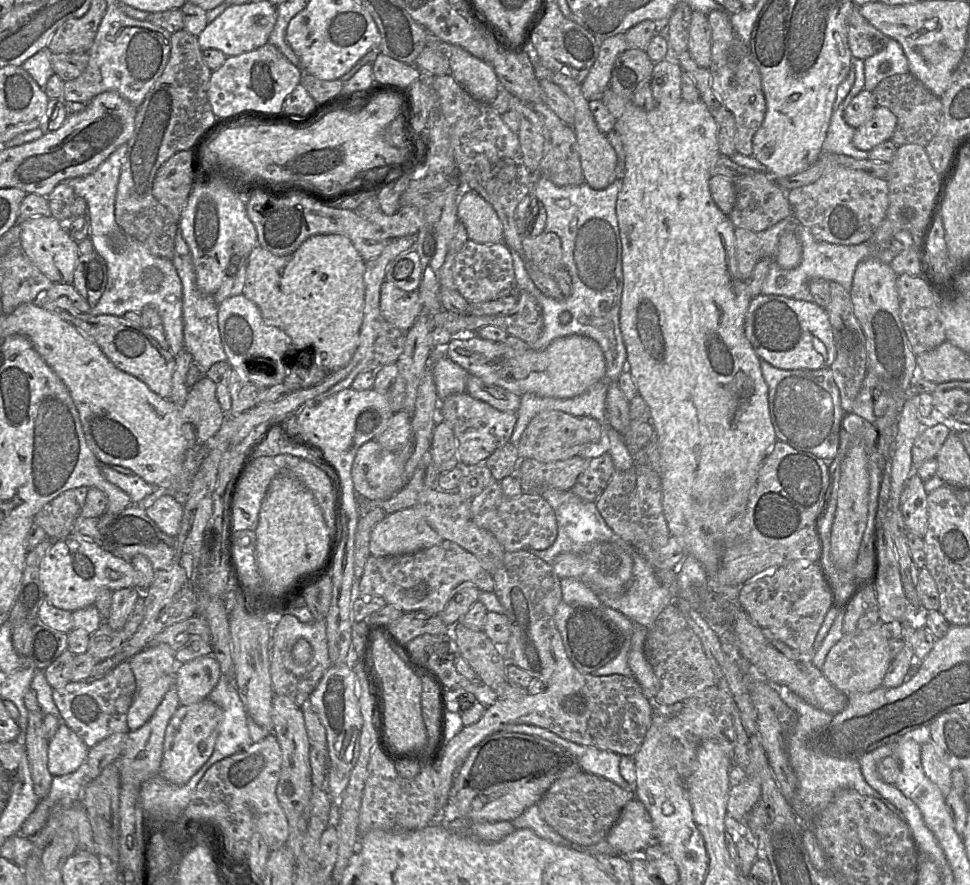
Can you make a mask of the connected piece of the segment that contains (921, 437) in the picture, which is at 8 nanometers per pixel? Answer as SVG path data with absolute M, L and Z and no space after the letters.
M939 422L931 427L923 427L912 447L914 469L924 461L936 458L943 443L951 433L949 422Z

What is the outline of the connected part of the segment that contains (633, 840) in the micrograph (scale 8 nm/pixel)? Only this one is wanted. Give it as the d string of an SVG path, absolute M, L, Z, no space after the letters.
M635 797L624 806L606 840L617 855L627 858L640 855L655 841L654 825L640 800Z

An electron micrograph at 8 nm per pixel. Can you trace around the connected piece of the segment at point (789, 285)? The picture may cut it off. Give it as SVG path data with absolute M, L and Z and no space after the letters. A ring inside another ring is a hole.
M794 216L787 217L765 230L757 232L757 235L761 242L761 258L772 259L766 278L760 289L761 294L781 295L791 299L804 300L808 302L814 302L813 296L809 290L809 282L812 279L823 279L827 282L837 282L841 284L846 291L850 292L854 272L859 262L868 258L874 258L882 263L890 264L894 257L900 253L887 249L878 249L870 243L840 245L819 240L815 238ZM786 231L791 231L797 236L802 250L799 265L790 270L782 269L774 261L779 239Z

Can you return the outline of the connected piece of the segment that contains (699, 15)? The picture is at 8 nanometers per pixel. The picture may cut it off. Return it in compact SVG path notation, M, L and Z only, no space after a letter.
M699 11L692 12L688 51L697 65L709 69L712 56L711 27L707 15Z

